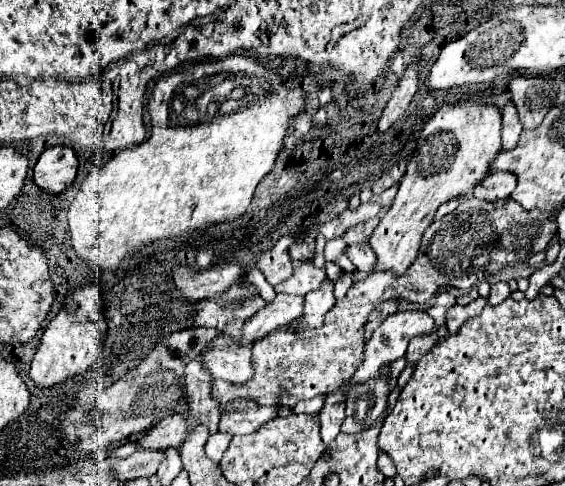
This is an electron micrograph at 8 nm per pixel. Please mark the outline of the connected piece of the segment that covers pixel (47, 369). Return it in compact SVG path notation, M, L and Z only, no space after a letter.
M97 286L81 288L81 298L79 298L77 306L63 308L49 322L49 326L41 338L41 346L37 348L35 358L31 362L31 370L29 370L35 386L37 388L53 388L53 386L63 384L67 378L87 372L91 368L91 364L99 358L99 350L101 350L101 342L103 342L100 338L103 338L106 333L107 320L105 320L103 308L101 308L99 288Z

